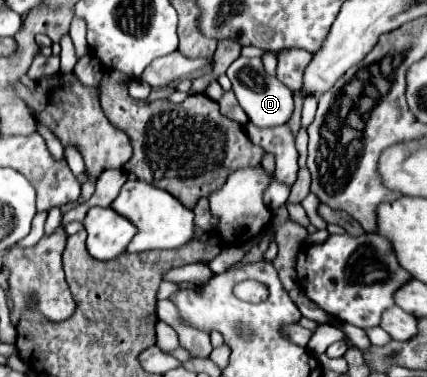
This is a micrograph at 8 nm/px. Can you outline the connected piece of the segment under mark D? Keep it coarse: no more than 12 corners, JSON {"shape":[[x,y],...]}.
{"shape":[[259,57],[227,69],[233,93],[257,127],[285,125],[293,91]]}

